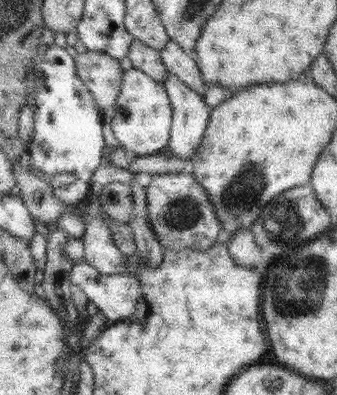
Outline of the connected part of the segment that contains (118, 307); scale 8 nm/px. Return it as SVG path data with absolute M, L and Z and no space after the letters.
M85 260L73 264L70 284L81 287L87 298L97 306L98 310L101 310L108 323L126 323L127 320L135 319L136 304L138 300L144 300L139 290L139 282L132 275L100 274Z

